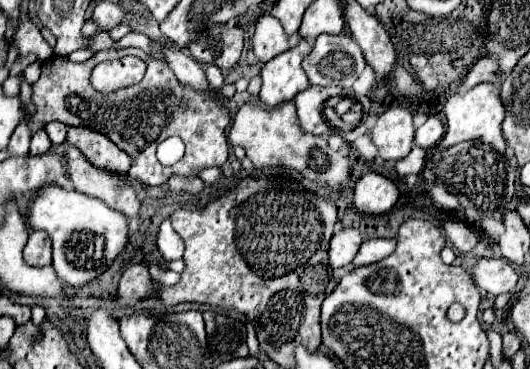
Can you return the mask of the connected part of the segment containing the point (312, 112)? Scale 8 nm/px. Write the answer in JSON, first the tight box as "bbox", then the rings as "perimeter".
{"bbox":[294,86,342,134],"perimeter":[[[310,86],[308,90],[300,92],[294,102],[296,102],[296,110],[298,110],[298,122],[306,132],[312,134],[330,134],[330,126],[324,120],[322,114],[322,104],[332,98],[332,96],[340,96],[342,90],[338,86],[328,86],[328,88],[316,88]]]}

